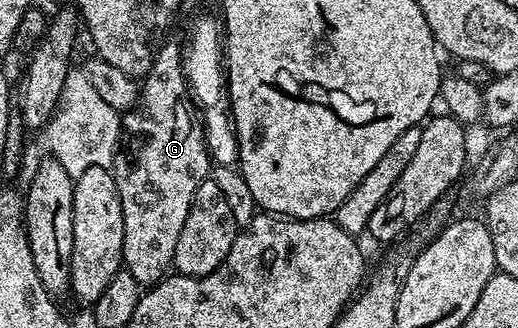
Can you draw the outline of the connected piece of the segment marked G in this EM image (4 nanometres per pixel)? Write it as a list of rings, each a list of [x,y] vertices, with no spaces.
[[[166,44],[154,53],[151,68],[142,77],[143,113],[130,117],[132,130],[143,135],[135,161],[114,173],[123,215],[122,267],[133,274],[141,286],[154,286],[168,275],[177,238],[181,238],[181,226],[185,226],[185,218],[189,218],[193,194],[213,168],[204,129],[195,128],[187,109],[189,89],[183,76],[180,45]]]

